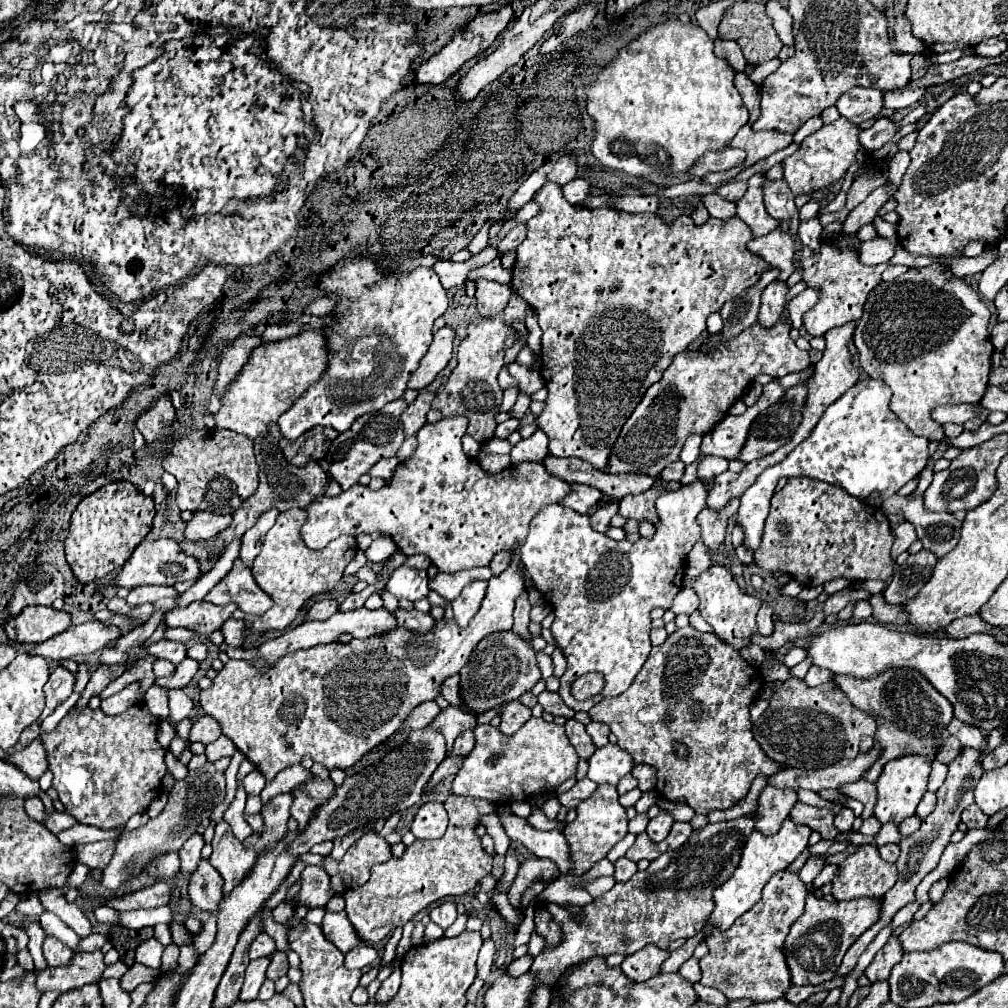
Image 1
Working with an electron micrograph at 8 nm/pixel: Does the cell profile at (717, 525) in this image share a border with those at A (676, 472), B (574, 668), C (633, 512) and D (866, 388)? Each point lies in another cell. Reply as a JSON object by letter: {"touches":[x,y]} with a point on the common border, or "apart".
{"A":"apart","B":{"touches":[697,522]},"C":"apart","D":{"touches":[738,505]}}

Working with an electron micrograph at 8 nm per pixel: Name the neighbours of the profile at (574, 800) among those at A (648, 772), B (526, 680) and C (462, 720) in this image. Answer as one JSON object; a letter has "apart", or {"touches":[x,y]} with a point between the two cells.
{"A":"apart","B":"apart","C":"apart"}

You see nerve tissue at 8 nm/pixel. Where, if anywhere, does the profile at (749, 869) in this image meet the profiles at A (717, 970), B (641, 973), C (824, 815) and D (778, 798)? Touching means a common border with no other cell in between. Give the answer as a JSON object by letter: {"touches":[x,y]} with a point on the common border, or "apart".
{"A":{"touches":[746,910]},"B":{"touches":[663,961]},"C":{"touches":[800,823]},"D":{"touches":[774,832]}}

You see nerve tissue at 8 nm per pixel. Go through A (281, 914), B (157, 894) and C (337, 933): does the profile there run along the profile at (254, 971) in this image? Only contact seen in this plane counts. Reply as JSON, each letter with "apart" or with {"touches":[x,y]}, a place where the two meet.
{"A":"apart","B":"apart","C":"apart"}

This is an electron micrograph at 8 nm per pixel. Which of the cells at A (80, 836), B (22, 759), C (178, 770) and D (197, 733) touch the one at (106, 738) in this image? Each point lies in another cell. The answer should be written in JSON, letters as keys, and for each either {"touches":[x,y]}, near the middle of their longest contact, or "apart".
{"A":{"touches":[100,828]},"B":{"touches":[45,751]},"C":{"touches":[165,761]},"D":"apart"}

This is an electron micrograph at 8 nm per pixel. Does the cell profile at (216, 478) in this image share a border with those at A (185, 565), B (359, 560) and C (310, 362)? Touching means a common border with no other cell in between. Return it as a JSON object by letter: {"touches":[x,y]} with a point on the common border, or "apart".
{"A":"apart","B":"apart","C":{"touches":[235,432]}}

